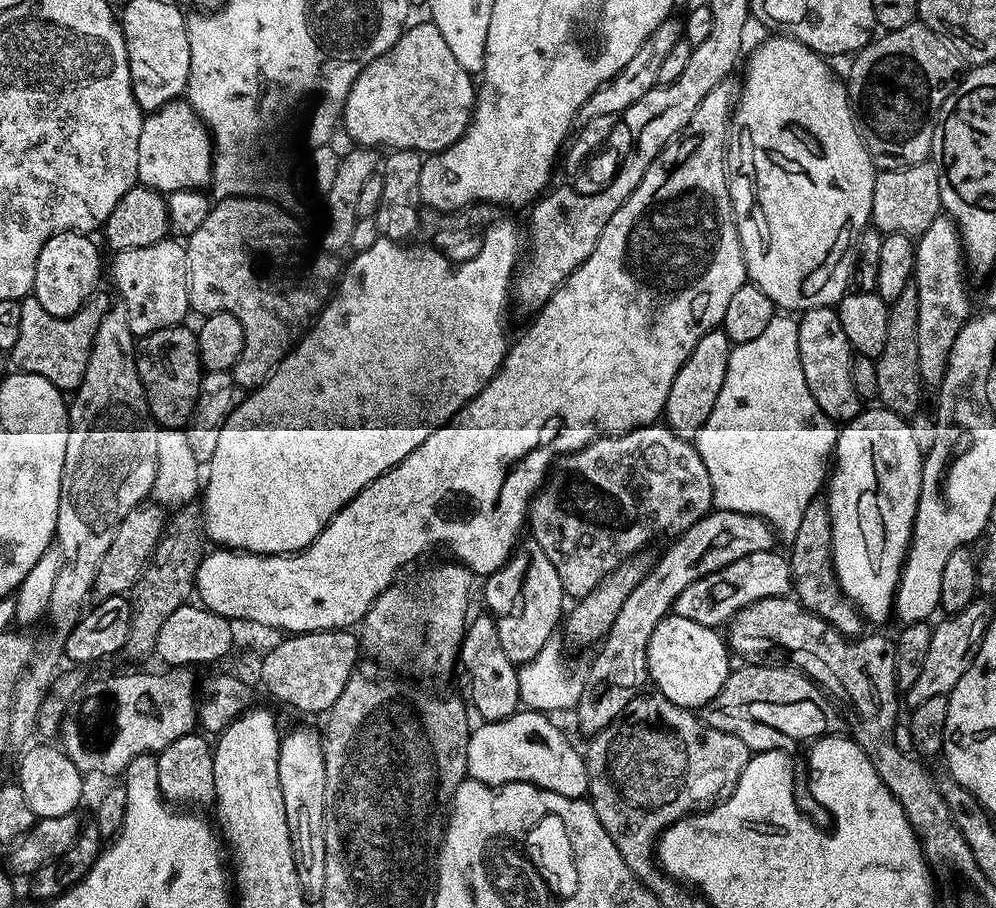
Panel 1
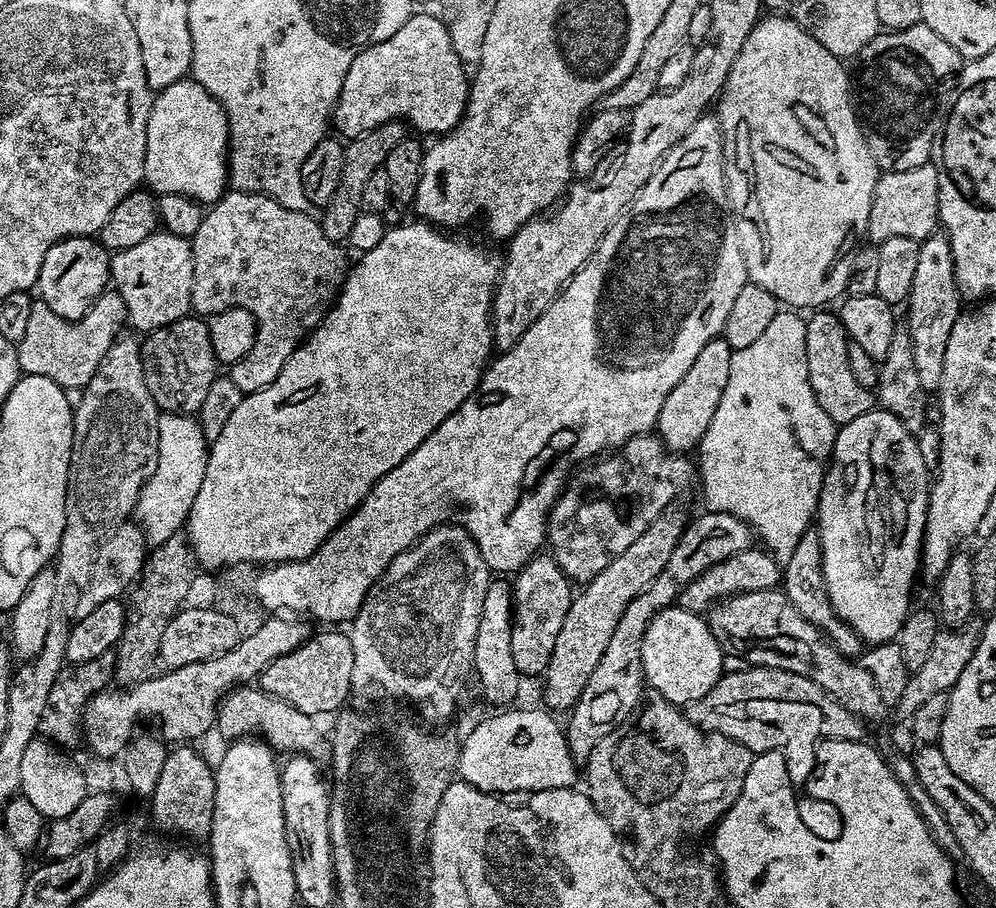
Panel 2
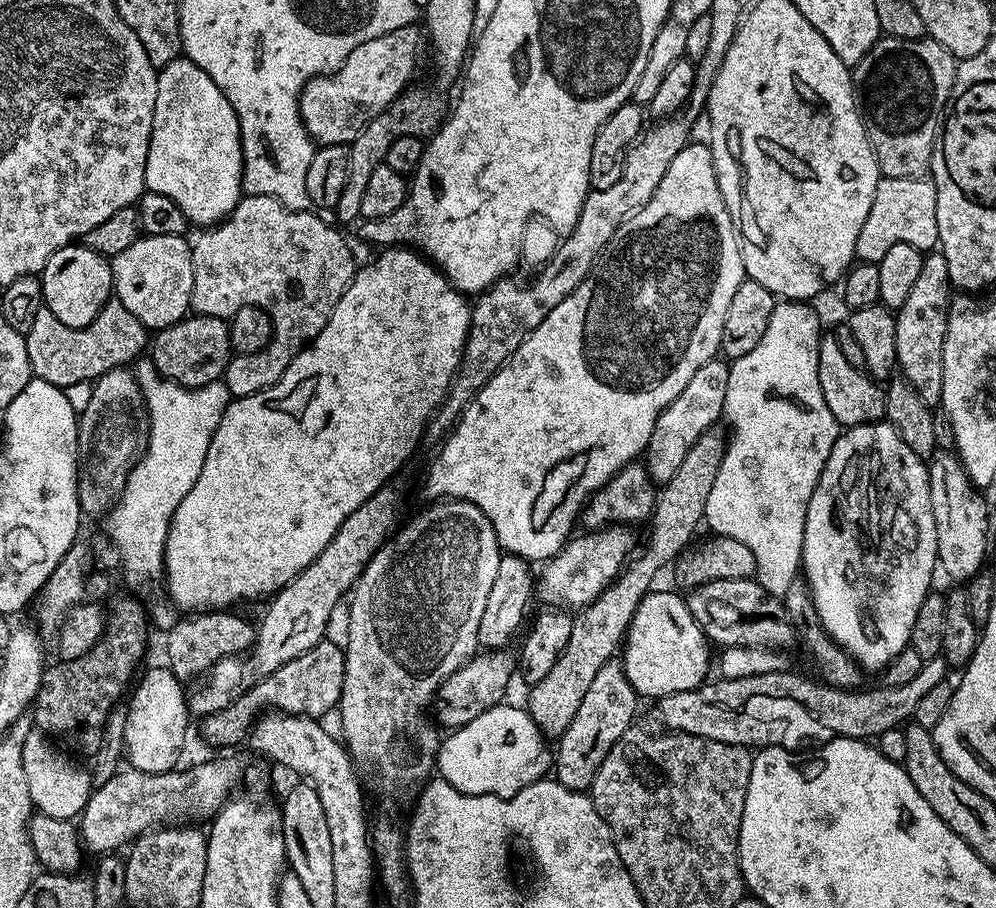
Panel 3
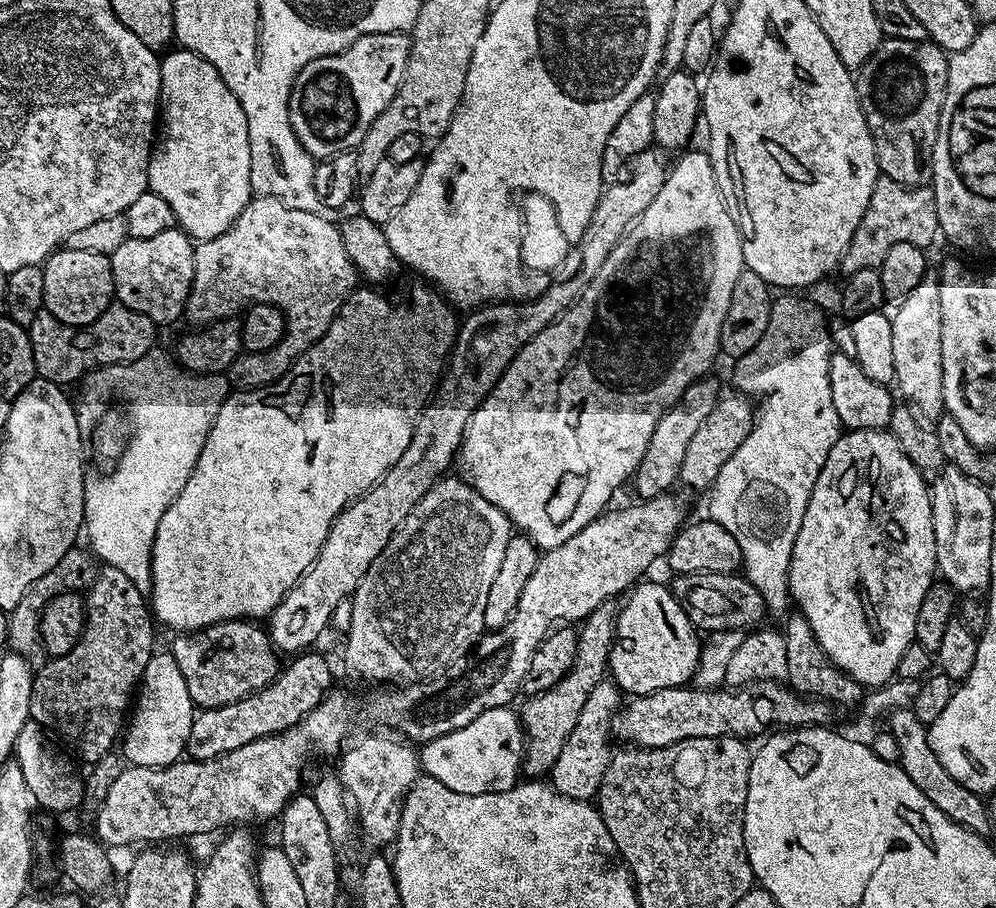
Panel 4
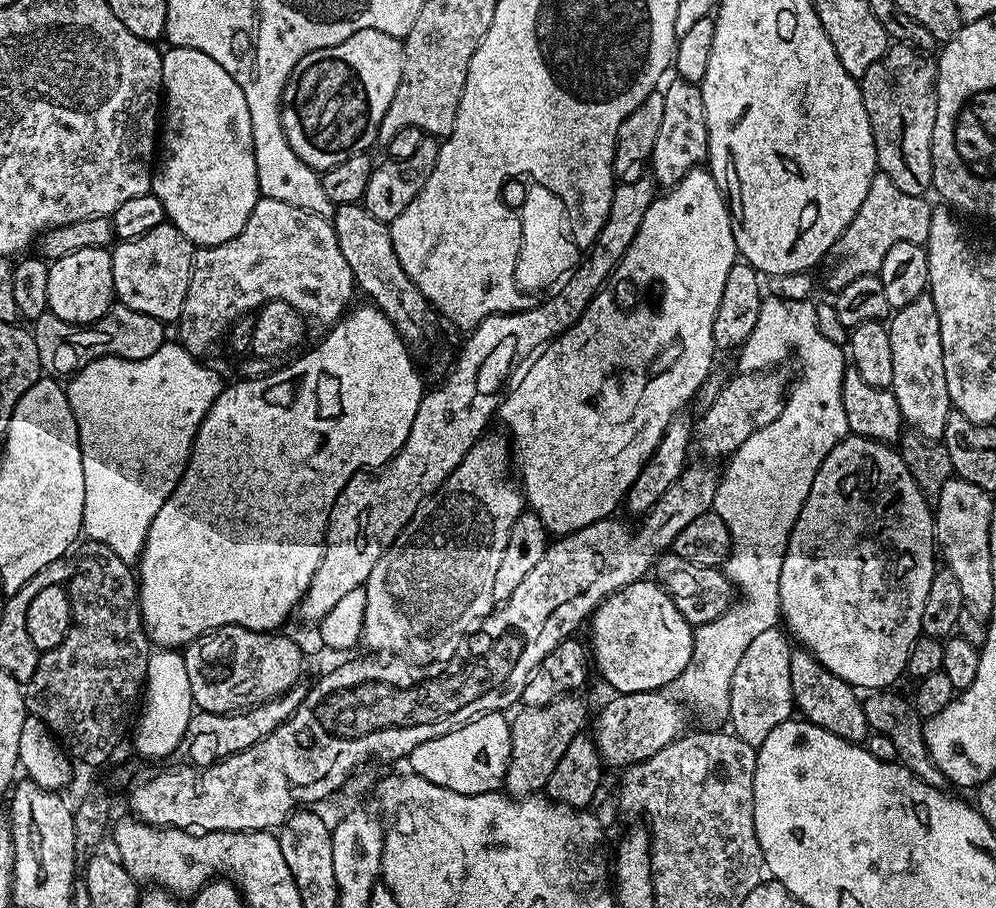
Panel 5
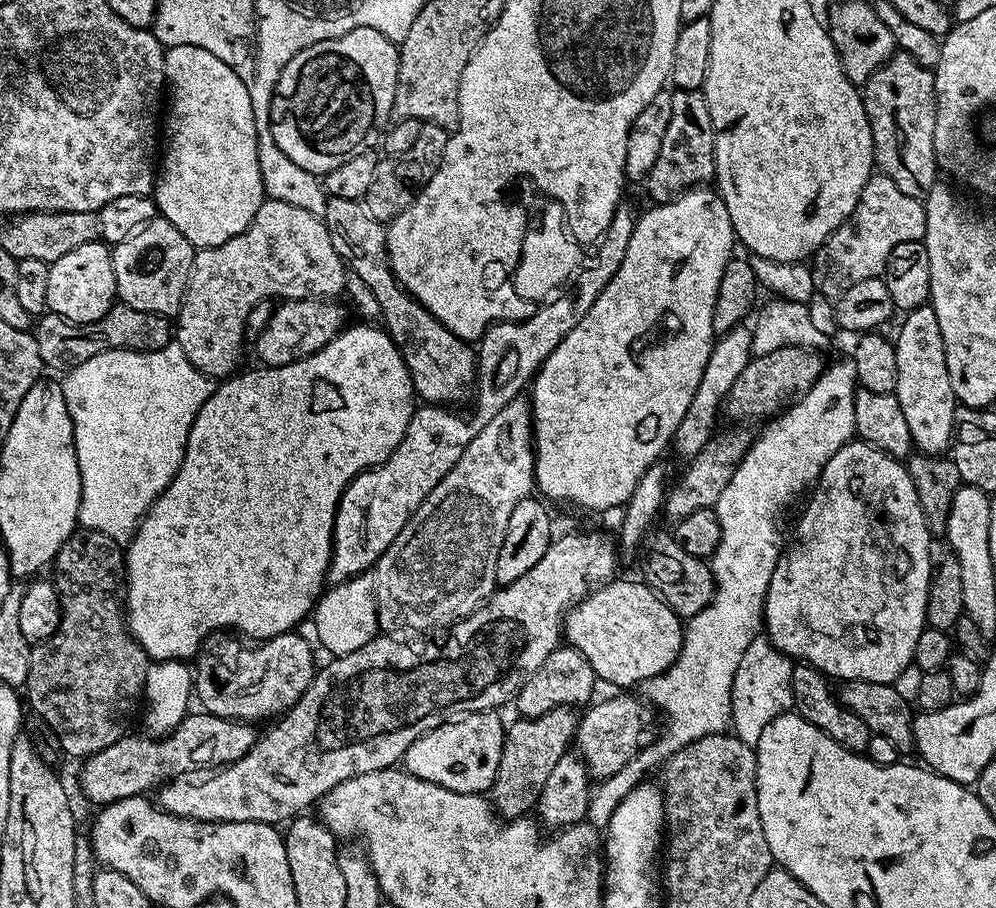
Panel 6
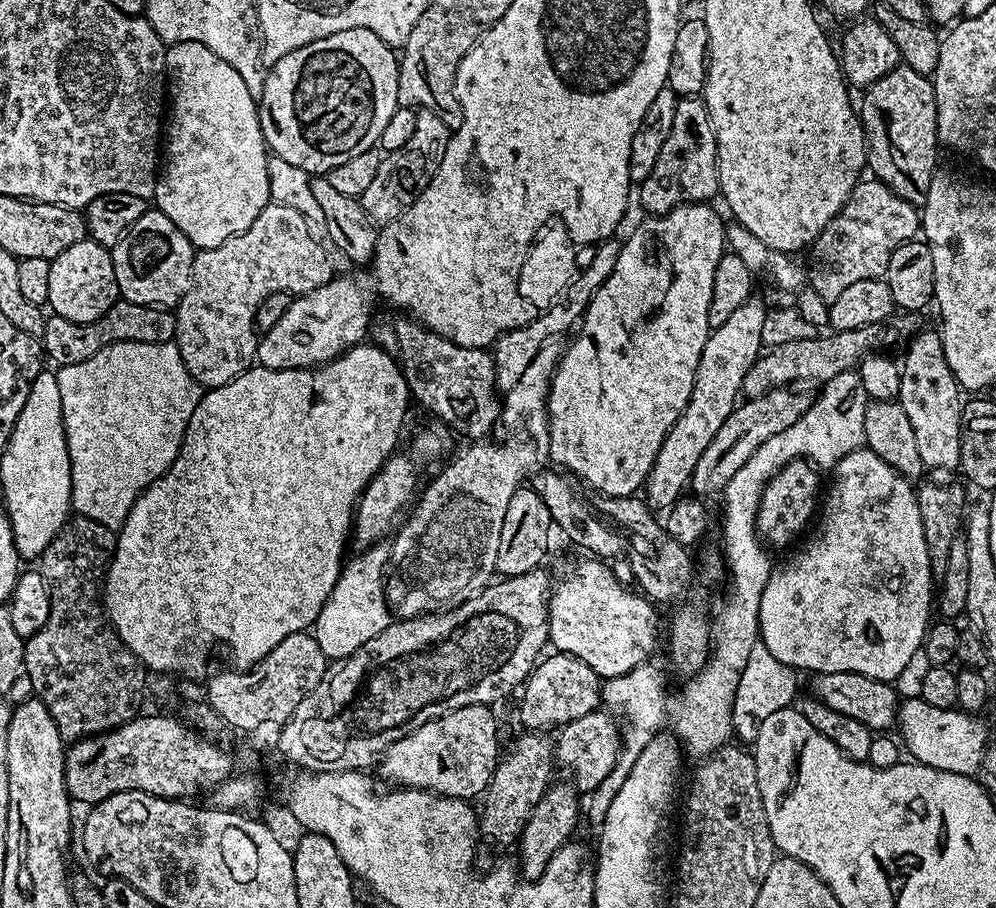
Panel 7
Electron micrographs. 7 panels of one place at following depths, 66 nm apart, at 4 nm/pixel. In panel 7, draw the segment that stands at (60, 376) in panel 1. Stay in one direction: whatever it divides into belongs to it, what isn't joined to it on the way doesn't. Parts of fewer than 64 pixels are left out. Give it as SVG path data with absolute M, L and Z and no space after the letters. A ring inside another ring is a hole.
M120 298L115 304L94 322L79 324L66 318L52 314L44 321L44 329L39 336L42 352L56 363L56 366L86 362L98 350L110 346L114 342L150 342L151 344L170 344L176 338L176 313L167 308L142 306Z

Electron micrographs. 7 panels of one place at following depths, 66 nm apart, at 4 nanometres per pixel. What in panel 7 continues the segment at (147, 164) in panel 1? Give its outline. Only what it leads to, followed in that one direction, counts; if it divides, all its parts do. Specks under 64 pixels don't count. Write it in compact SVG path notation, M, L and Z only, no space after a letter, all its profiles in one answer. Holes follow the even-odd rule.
M178 42L167 45L164 53L164 75L166 77L166 127L162 132L162 160L163 163L165 160L168 165L165 168L163 165L158 172L154 197L155 207L162 214L166 214L166 218L170 218L170 222L174 222L174 226L178 226L178 230L182 230L182 234L186 234L193 249L222 246L222 242L242 234L242 230L250 230L254 218L258 218L258 214L262 214L262 210L272 199L270 174L268 173L270 153L262 134L257 97L248 89L246 82L242 82L242 74L238 74L238 70L234 70L234 66L230 66L230 62L222 62L222 58L218 58L218 54L214 54L214 50L210 50L198 42Z

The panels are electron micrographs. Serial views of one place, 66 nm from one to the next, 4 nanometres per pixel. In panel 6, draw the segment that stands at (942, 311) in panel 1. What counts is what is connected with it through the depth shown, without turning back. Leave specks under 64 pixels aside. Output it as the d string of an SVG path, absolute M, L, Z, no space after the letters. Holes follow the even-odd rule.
M931 306L915 308L903 319L894 335L898 358L898 386L894 394L910 426L915 451L926 456L938 456L953 447L958 409L954 386L950 386L950 370L946 370L946 350L942 330L938 330L940 319Z

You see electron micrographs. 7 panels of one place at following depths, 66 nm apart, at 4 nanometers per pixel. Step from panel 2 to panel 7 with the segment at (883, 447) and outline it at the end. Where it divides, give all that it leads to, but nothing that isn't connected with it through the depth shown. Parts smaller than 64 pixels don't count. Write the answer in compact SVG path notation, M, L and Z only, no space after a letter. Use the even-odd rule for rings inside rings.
M866 446L859 448L857 452L846 454L846 458L838 461L831 476L832 485L829 488L827 485L826 495L818 508L816 533L801 546L800 552L789 558L788 565L781 572L780 569L773 571L772 577L766 582L766 590L762 590L762 606L758 606L760 642L778 658L779 662L789 664L795 670L805 668L808 674L853 672L866 674L866 678L896 682L896 679L907 670L908 663L921 651L930 623L928 615L934 612L934 577L930 566L930 554L926 550L926 534L922 534L922 514L918 514L916 493L909 481L886 462L882 462L882 458L878 458L878 454L874 454Z

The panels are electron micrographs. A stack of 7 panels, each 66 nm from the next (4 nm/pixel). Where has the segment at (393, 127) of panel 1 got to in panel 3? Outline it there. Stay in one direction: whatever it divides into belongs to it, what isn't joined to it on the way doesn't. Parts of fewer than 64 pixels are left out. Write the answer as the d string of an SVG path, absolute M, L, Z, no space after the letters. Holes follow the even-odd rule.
M401 26L390 34L382 34L382 38L370 38L370 42L362 42L362 46L358 46L351 52L337 72L318 76L304 85L304 91L300 94L300 117L304 129L317 145L351 144L352 139L379 112L388 109L399 98L401 92L409 87L408 79L415 74L416 59L420 56L420 40L422 44L422 32L419 27L417 28Z

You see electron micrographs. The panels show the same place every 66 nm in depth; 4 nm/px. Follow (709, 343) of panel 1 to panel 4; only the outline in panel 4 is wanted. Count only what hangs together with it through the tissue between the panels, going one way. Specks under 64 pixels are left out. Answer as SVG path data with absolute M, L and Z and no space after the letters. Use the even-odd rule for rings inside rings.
M701 378L686 386L686 390L676 399L675 404L664 412L656 424L654 433L650 436L650 443L642 456L642 462L636 468L636 475L632 479L632 487L634 486L639 499L660 496L664 492L671 491L679 481L686 448L690 446L695 431L702 426L702 422L722 396L719 382L708 379Z

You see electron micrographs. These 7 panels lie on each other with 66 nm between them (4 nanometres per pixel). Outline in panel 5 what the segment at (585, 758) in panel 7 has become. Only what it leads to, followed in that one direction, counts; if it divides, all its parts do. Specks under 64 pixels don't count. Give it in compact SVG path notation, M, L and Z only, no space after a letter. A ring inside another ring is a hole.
M667 691L654 692L622 692L611 697L604 704L600 713L595 713L590 735L596 742L596 751L605 765L613 764L616 770L629 764L637 764L640 760L658 754L670 742L679 740L685 735L685 705L672 699Z

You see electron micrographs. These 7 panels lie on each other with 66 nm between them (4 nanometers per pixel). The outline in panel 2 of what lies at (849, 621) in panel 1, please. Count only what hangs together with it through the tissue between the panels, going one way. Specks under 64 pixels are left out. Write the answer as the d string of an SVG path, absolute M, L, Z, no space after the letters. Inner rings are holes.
M809 530L801 534L798 546L794 546L794 554L790 554L790 558L783 561L782 591L786 594L786 598L790 598L794 610L798 610L798 614L802 614L802 618L806 618L806 622L810 622L822 633L831 634L830 639L832 643L841 652L852 654L861 647L862 641L860 637L837 614L828 597L826 582L824 581L824 571L822 570L822 546L820 545L819 532Z

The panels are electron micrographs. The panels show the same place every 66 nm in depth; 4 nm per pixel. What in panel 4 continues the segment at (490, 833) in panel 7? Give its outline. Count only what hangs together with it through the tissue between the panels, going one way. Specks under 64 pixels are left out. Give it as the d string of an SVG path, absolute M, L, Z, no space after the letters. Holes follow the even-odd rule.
M601 606L584 617L578 628L576 657L570 670L557 684L550 686L550 690L529 695L528 701L518 708L520 725L524 728L522 772L525 777L544 778L551 773L558 754L562 754L562 746L566 746L566 738L570 738L574 726L578 726L578 717L582 715L582 706L586 706L586 698L590 698L590 690L605 680L608 655L616 638L617 615L615 607Z

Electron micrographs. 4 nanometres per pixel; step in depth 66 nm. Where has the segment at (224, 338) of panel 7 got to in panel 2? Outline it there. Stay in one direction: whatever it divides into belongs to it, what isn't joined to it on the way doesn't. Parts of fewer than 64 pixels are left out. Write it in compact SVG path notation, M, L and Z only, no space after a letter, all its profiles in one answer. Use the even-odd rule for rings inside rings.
M235 190L225 191L219 200L215 201L205 211L202 218L202 226L198 226L198 230L190 237L192 246L192 307L193 313L199 314L204 318L211 318L216 313L226 310L227 308L241 308L242 310L250 310L250 314L256 320L256 337L252 340L252 348L247 352L238 363L231 365L230 377L234 385L238 386L238 390L247 394L257 392L266 386L270 386L270 382L274 382L274 378L278 378L278 374L282 374L282 366L286 366L286 362L290 358L290 354L294 354L294 350L300 347L312 331L324 320L324 316L328 313L328 309L336 302L336 297L340 295L340 287L344 284L344 280L348 276L350 260L344 257L344 252L339 243L330 238L326 238L326 234L322 230L319 219L315 215L307 216L304 212L299 212L296 208L287 208L287 203L273 200L270 196L263 196L261 192L238 192Z

